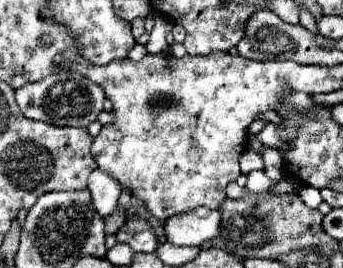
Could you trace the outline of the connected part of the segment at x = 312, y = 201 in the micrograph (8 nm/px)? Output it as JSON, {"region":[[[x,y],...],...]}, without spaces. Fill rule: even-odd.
{"region":[[[302,186],[298,194],[302,196],[302,200],[304,200],[304,202],[306,202],[310,208],[318,208],[318,204],[322,202],[320,192],[318,192],[316,188],[312,188],[312,186]]]}

